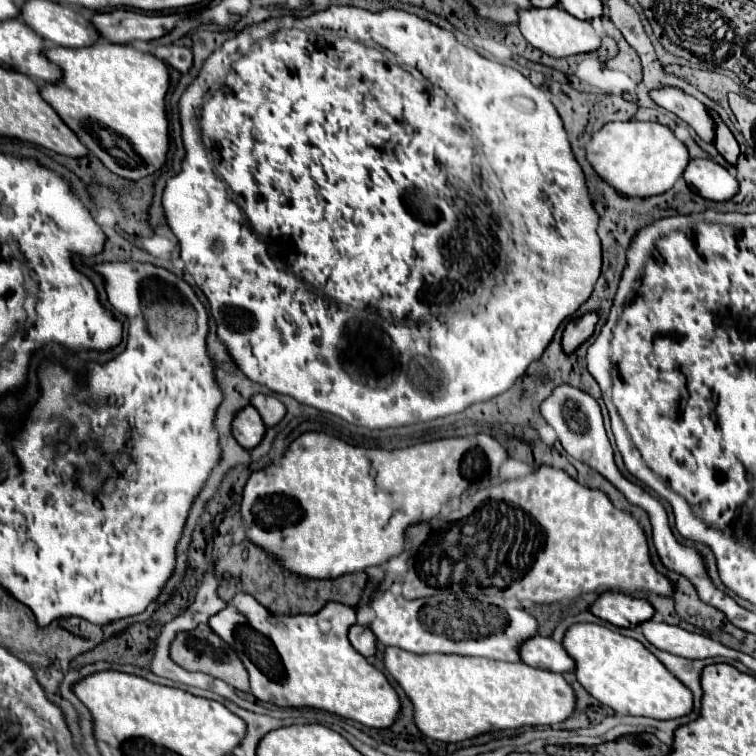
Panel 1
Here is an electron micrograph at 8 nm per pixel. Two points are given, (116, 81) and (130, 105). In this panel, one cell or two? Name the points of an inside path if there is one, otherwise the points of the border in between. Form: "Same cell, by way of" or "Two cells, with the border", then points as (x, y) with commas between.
Same cell, by way of (116, 96)

